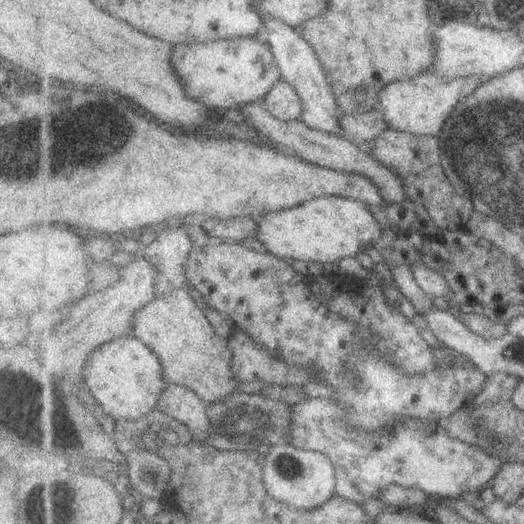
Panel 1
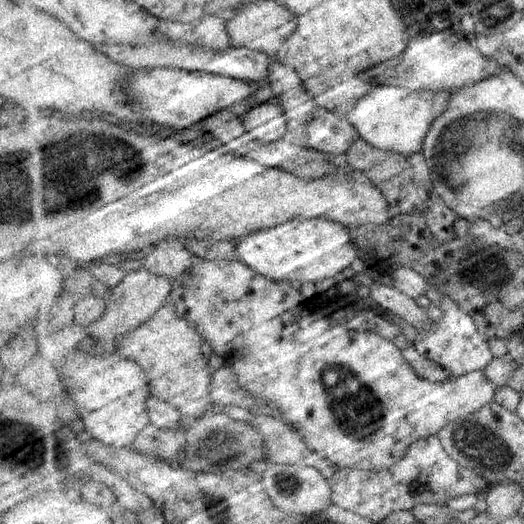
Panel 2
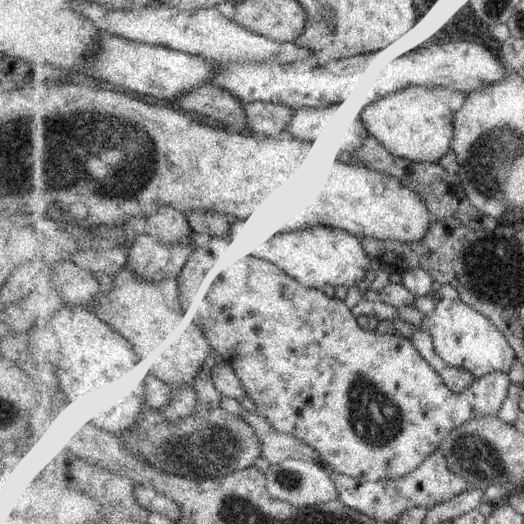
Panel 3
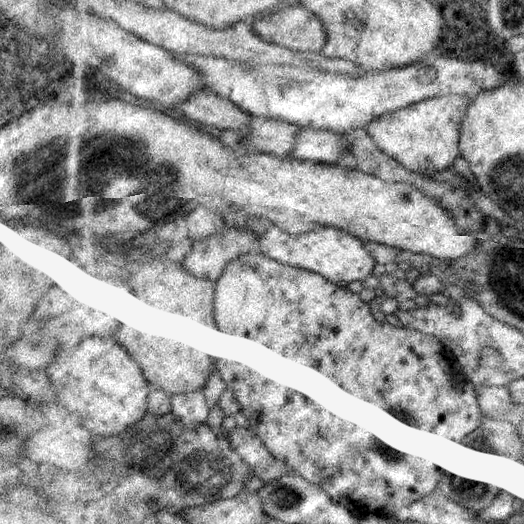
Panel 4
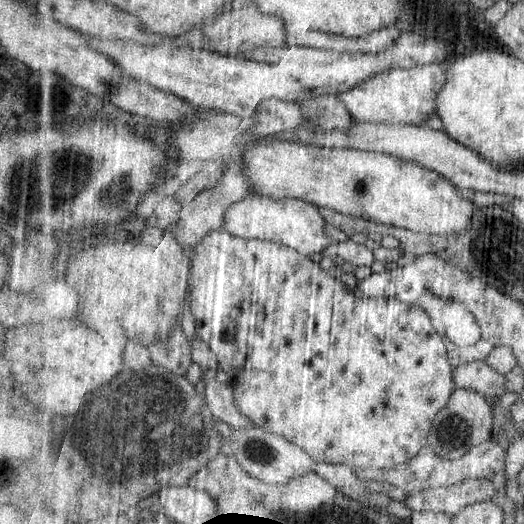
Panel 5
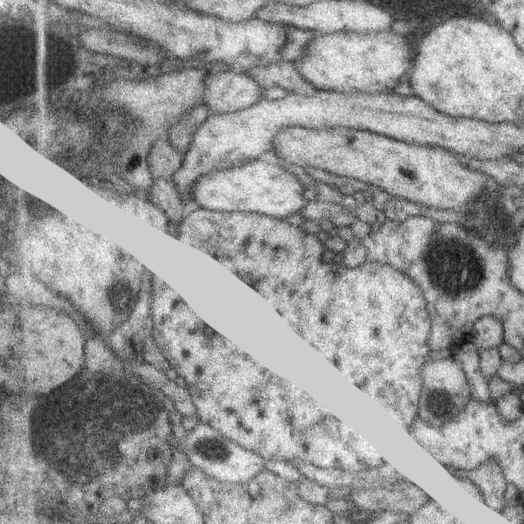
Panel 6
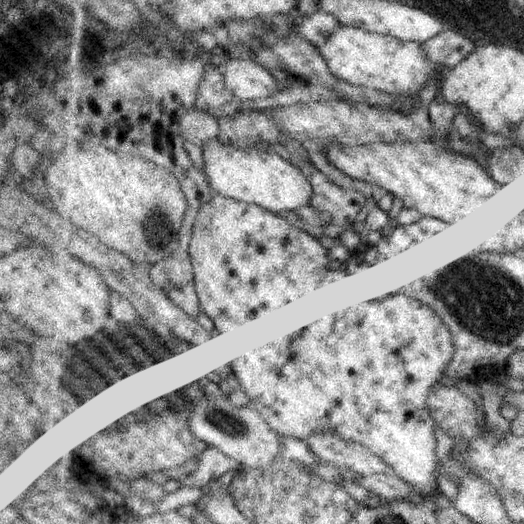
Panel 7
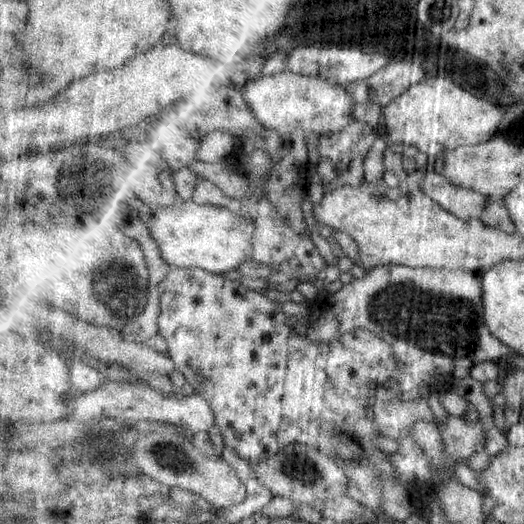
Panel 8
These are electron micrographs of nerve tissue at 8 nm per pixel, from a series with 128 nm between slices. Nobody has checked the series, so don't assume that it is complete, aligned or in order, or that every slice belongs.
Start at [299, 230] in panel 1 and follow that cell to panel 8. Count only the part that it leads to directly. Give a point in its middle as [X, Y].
[190, 235]

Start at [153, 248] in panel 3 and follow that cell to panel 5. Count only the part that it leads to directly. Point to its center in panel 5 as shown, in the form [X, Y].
[466, 168]

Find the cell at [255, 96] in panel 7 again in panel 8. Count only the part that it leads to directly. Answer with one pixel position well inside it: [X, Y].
[181, 148]

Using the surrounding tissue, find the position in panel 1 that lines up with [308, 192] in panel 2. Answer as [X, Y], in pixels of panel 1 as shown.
[317, 171]

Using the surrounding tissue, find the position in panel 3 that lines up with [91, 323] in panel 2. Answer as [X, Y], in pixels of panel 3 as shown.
[90, 298]

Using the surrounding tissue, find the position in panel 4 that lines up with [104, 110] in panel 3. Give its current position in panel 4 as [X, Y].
[139, 127]

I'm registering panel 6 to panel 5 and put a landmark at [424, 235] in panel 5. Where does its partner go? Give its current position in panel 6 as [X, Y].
[412, 202]

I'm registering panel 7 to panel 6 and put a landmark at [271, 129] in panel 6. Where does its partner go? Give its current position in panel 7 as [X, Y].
[298, 127]

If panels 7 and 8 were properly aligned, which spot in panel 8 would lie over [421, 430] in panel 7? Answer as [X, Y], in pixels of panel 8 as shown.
[391, 454]

